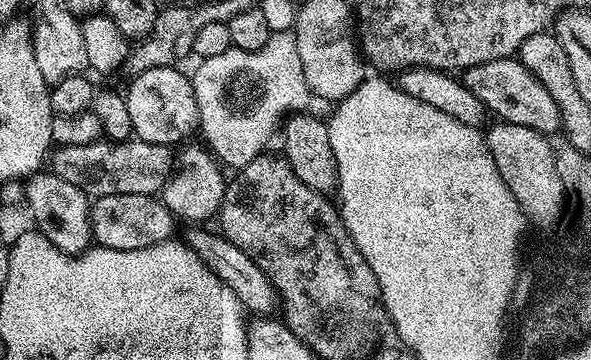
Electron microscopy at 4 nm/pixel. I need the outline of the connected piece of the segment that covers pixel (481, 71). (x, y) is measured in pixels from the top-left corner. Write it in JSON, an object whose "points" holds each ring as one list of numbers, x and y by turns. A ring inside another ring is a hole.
{"points":[[519,57,490,60,471,66,463,71,462,81,467,90,482,100,487,111,492,113,493,110,497,114,500,122,534,128,534,132,545,136,552,136,552,133,560,130,558,104,550,100,550,92,542,88,540,81,520,63]]}

